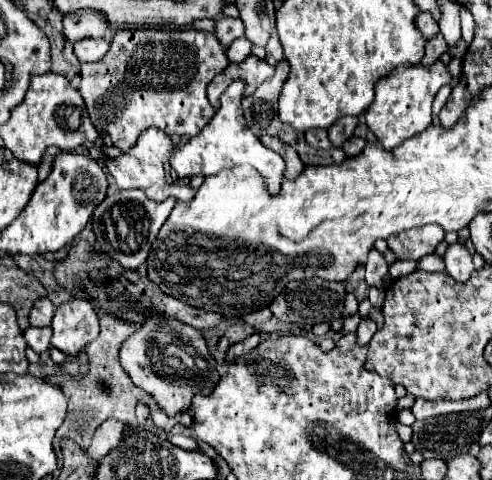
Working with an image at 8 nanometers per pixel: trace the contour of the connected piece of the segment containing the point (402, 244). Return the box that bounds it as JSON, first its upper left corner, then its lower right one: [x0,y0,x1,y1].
[386,226,444,260]

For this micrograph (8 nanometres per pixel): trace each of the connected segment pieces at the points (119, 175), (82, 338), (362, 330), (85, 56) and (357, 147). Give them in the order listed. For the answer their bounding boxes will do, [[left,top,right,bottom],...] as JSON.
[[104,128,178,200],[52,298,98,354],[356,318,376,346],[74,38,110,62],[342,136,366,156]]

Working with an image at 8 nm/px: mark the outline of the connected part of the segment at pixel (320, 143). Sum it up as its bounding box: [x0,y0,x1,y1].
[306,130,332,148]

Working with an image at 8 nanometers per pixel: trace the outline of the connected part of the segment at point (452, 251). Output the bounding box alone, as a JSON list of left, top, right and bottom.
[444,242,474,282]

